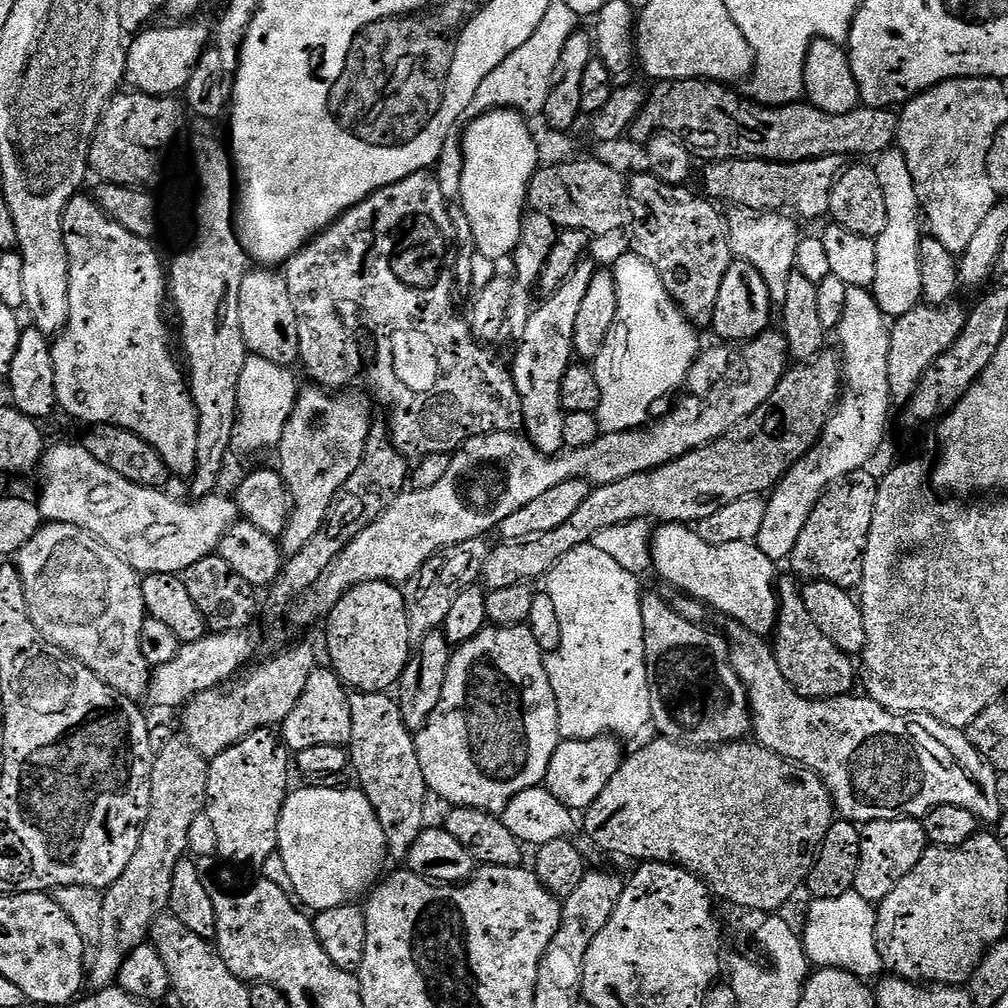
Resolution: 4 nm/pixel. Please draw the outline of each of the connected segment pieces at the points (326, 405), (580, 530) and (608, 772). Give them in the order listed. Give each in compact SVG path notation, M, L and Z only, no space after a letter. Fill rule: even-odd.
M319 386L307 387L299 389L296 405L282 430L278 445L278 453L280 452L278 471L281 478L285 480L288 493L292 498L291 516L288 517L288 524L278 540L280 547L288 554L302 550L302 546L306 546L314 534L318 534L340 487L354 474L354 470L358 470L368 431L374 423L374 416L368 413L368 404L362 397L348 396L352 394L329 394Z
M825 350L810 361L797 363L785 371L778 382L774 394L754 414L742 418L742 422L734 425L729 432L722 434L714 442L701 448L695 448L677 460L672 460L653 472L630 474L630 478L622 478L622 482L610 482L593 487L589 491L586 502L562 522L554 530L546 530L546 534L531 536L525 540L505 540L497 543L489 551L488 561L484 567L483 579L488 580L491 590L502 590L505 586L536 582L536 579L547 577L548 571L555 566L570 550L583 544L591 544L594 534L606 530L610 526L629 524L632 520L649 520L666 524L686 524L695 526L702 518L710 518L722 506L730 506L730 502L738 502L738 498L747 496L764 496L771 493L781 479L803 458L824 432L832 413L840 403L842 391L841 357Z
M611 735L584 740L563 739L547 767L545 788L571 811L587 811L623 763L624 753L617 744L617 739Z

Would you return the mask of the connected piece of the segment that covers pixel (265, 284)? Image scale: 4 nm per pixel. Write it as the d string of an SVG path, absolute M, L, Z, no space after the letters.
M260 266L246 273L242 290L238 290L238 322L242 322L242 338L251 355L286 369L299 361L298 318L294 314L294 302L290 302L290 290L279 271Z

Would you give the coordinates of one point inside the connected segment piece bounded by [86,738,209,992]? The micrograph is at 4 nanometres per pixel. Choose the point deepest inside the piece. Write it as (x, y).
(179, 784)

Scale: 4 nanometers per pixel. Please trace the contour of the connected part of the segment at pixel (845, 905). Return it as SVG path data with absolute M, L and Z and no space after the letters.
M855 890L838 898L813 899L811 903L804 928L802 924L809 965L817 969L837 968L861 978L879 977L885 971L885 966L876 941L876 908Z

